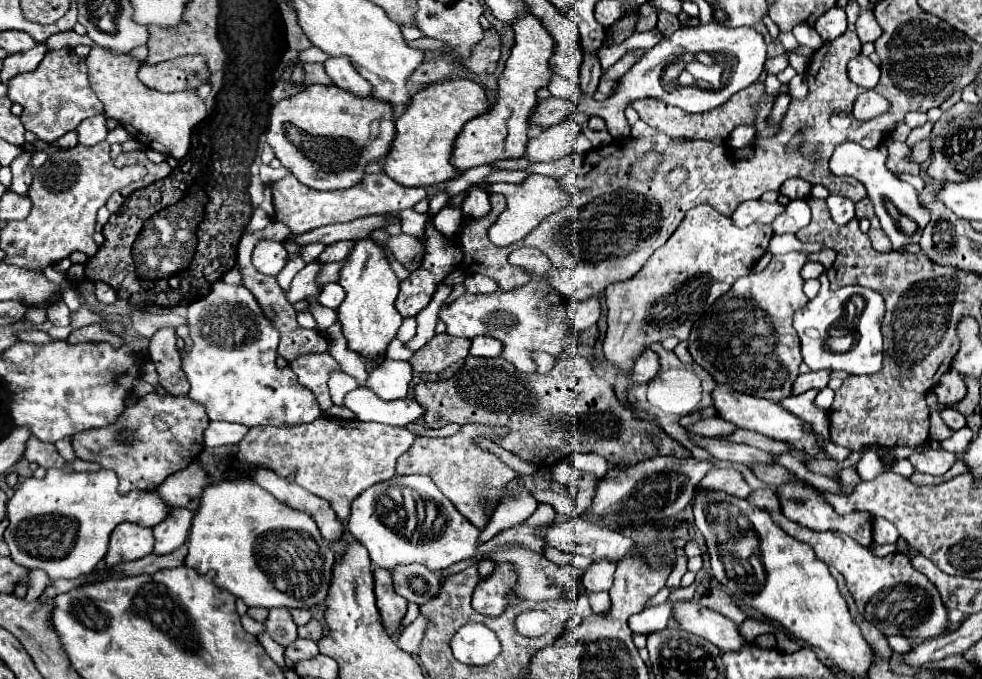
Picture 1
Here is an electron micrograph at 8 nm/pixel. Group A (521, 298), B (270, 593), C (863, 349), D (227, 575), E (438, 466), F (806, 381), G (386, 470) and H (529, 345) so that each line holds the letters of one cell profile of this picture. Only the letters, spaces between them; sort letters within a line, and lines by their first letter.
A H
B D
C
E
F
G

